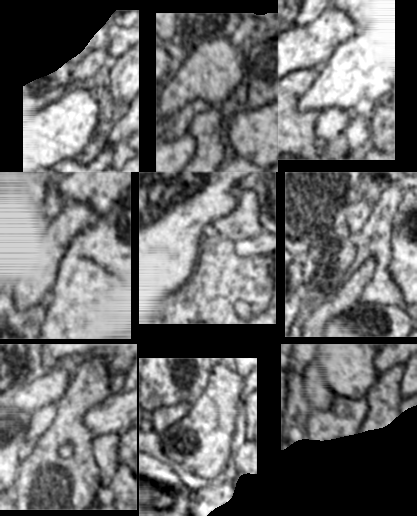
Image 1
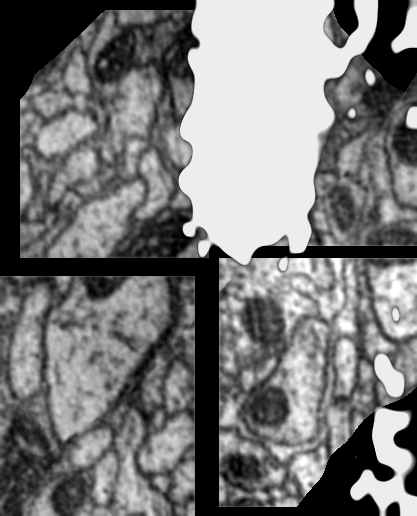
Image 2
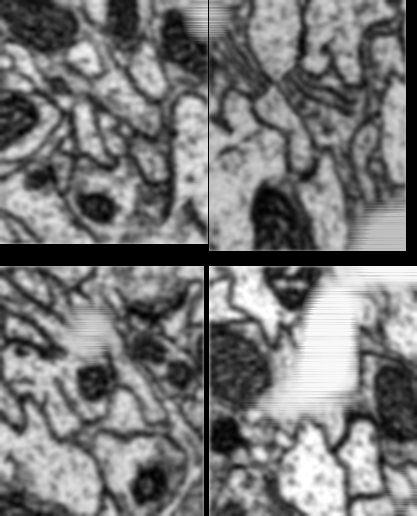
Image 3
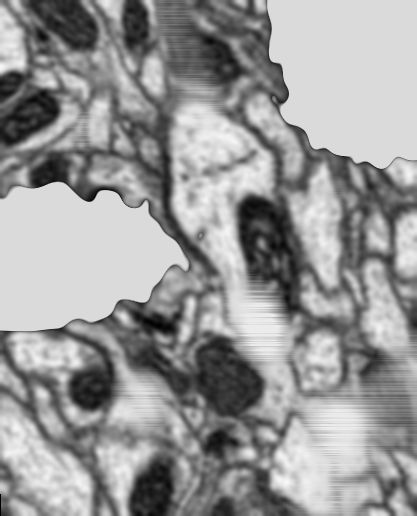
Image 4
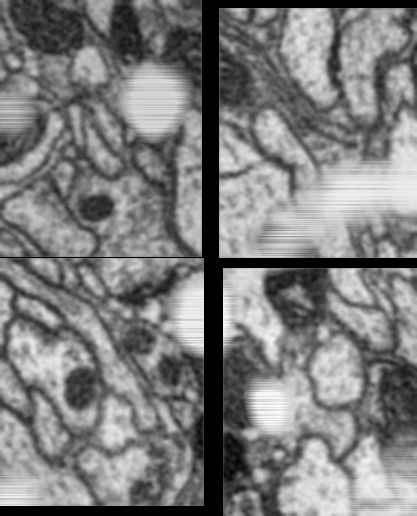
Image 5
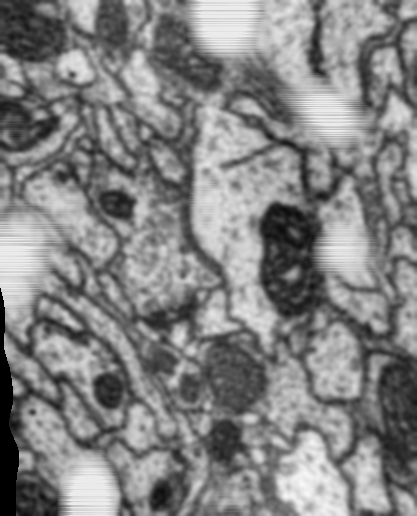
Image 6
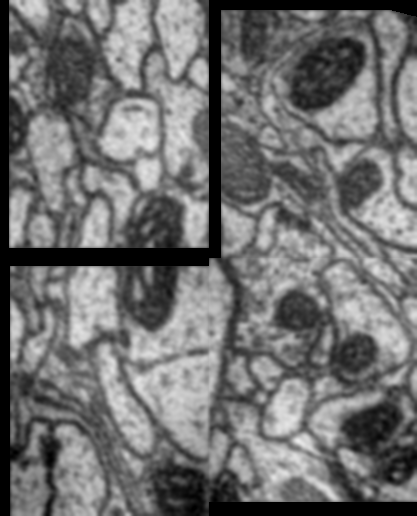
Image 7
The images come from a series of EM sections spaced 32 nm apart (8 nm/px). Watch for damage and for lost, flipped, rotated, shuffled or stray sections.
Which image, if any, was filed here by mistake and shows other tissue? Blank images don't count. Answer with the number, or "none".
none

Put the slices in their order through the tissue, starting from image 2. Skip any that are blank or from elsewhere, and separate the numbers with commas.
2, 7, 1, 4, 3, 6, 5

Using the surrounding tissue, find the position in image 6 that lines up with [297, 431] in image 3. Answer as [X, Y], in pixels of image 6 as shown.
[294, 433]

